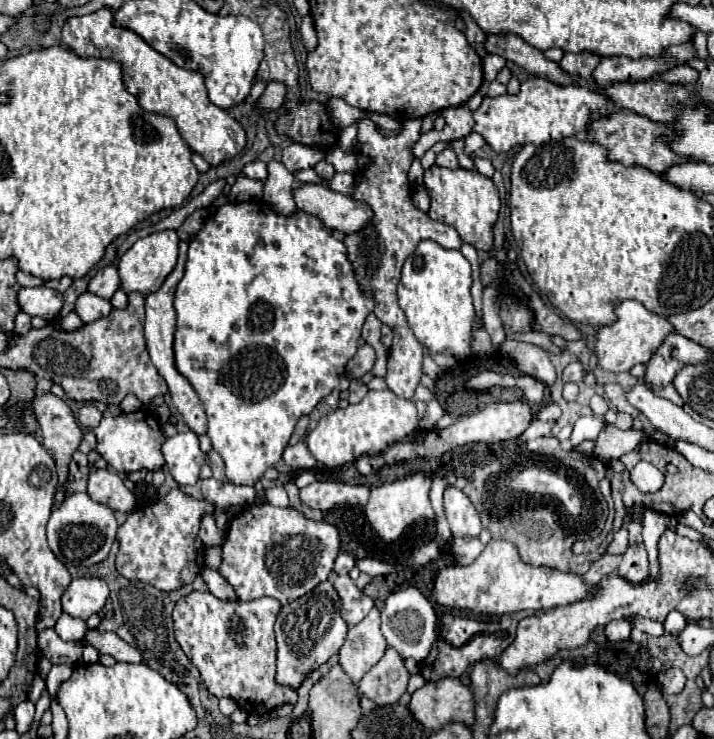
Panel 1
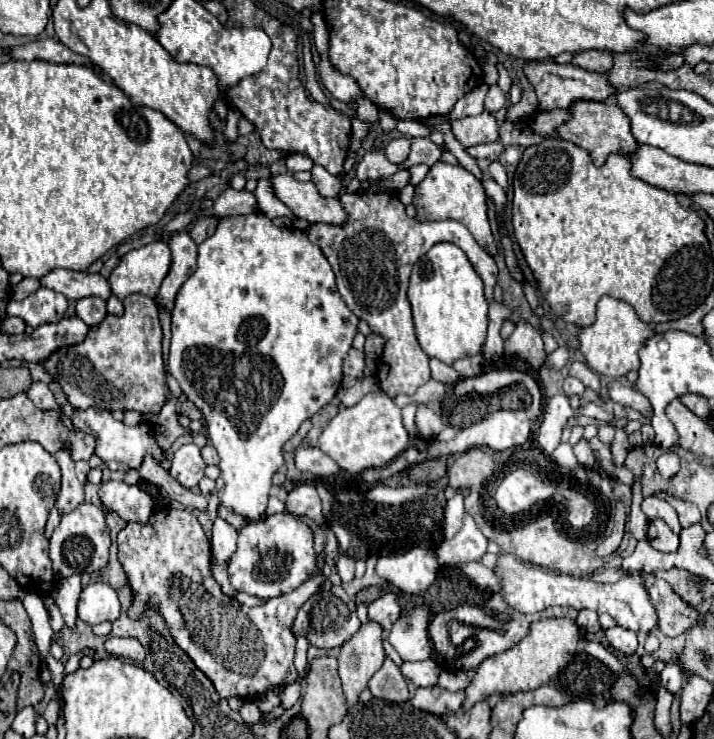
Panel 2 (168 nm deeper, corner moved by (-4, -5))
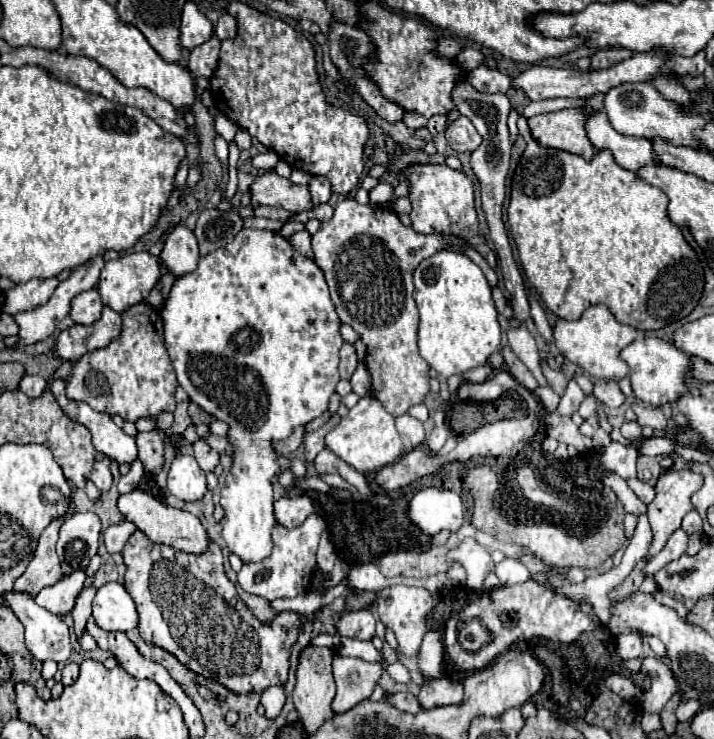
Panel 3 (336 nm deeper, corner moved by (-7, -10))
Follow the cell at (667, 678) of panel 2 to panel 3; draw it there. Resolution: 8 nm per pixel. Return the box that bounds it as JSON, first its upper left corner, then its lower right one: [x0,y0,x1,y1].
[642,658,678,714]

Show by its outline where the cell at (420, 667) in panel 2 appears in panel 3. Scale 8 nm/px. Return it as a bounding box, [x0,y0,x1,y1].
[418,630,444,678]

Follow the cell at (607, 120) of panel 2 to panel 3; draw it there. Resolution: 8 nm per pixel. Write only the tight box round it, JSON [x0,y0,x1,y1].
[528,108,596,160]

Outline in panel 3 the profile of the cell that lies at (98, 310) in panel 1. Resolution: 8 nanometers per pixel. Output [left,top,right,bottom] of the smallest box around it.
[70,290,102,324]

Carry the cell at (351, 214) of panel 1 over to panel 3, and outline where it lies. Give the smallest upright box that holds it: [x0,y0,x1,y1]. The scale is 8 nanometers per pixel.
[250,172,312,212]

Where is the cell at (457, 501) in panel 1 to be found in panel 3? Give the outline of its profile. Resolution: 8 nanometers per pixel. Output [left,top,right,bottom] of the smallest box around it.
[448,538,494,592]

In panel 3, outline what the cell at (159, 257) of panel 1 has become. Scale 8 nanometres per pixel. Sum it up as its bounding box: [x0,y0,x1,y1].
[98,252,160,312]

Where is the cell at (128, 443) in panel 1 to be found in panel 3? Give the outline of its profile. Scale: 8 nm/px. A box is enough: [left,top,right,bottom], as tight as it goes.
[52,380,136,464]

